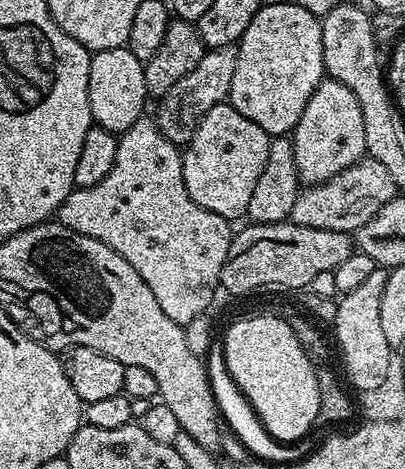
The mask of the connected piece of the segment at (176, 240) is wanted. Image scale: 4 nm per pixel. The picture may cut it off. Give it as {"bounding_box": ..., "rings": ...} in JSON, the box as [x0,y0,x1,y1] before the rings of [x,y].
{"bounding_box":[55,118,235,325],"rings":[[[152,118],[135,121],[131,129],[120,132],[111,173],[99,185],[72,191],[55,219],[119,253],[147,281],[159,309],[184,325],[210,310],[235,227],[191,199],[183,181],[182,154],[182,148],[167,141]]]}

